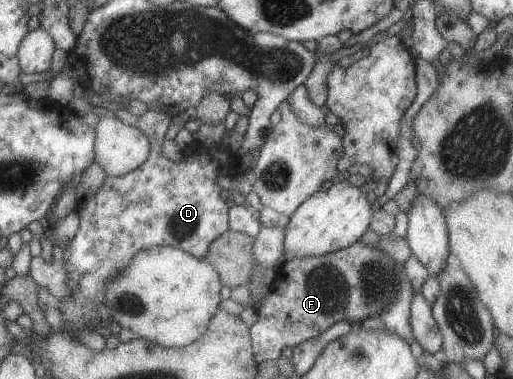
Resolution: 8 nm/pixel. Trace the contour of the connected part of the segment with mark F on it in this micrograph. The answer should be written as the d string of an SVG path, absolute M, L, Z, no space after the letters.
M361 240L346 248L315 257L287 257L278 265L273 281L267 286L267 293L261 305L256 308L257 320L249 327L251 349L256 363L276 360L284 346L294 348L305 340L316 338L329 326L340 321L362 322L368 317L381 313L395 300L399 288L395 260L384 254L378 247Z

